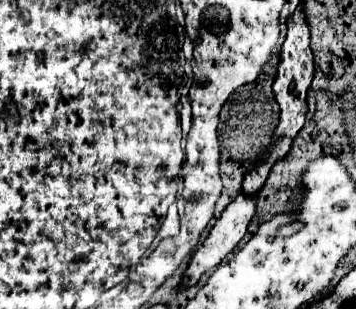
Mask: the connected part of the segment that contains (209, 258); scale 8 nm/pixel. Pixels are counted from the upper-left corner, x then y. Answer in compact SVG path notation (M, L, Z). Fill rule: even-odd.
M240 192L240 194L226 206L226 210L222 212L222 216L218 218L218 222L216 222L214 228L210 230L210 234L208 234L208 238L204 240L204 244L194 252L194 256L192 256L192 260L190 260L190 266L188 266L186 274L184 274L184 284L182 284L180 290L188 288L188 286L194 286L204 272L208 272L208 270L212 270L214 266L218 266L218 264L238 246L238 242L240 242L240 240L244 238L244 234L246 234L246 228L248 228L250 220L252 220L254 214L256 214L256 202L258 202L258 194L256 194L256 198L246 198L246 196Z

